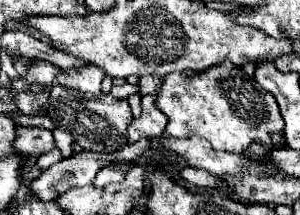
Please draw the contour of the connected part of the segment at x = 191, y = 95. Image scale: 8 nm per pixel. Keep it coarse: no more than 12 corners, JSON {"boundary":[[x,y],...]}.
{"boundary":[[242,67],[164,77],[166,131],[218,151],[284,139],[276,99]]}

